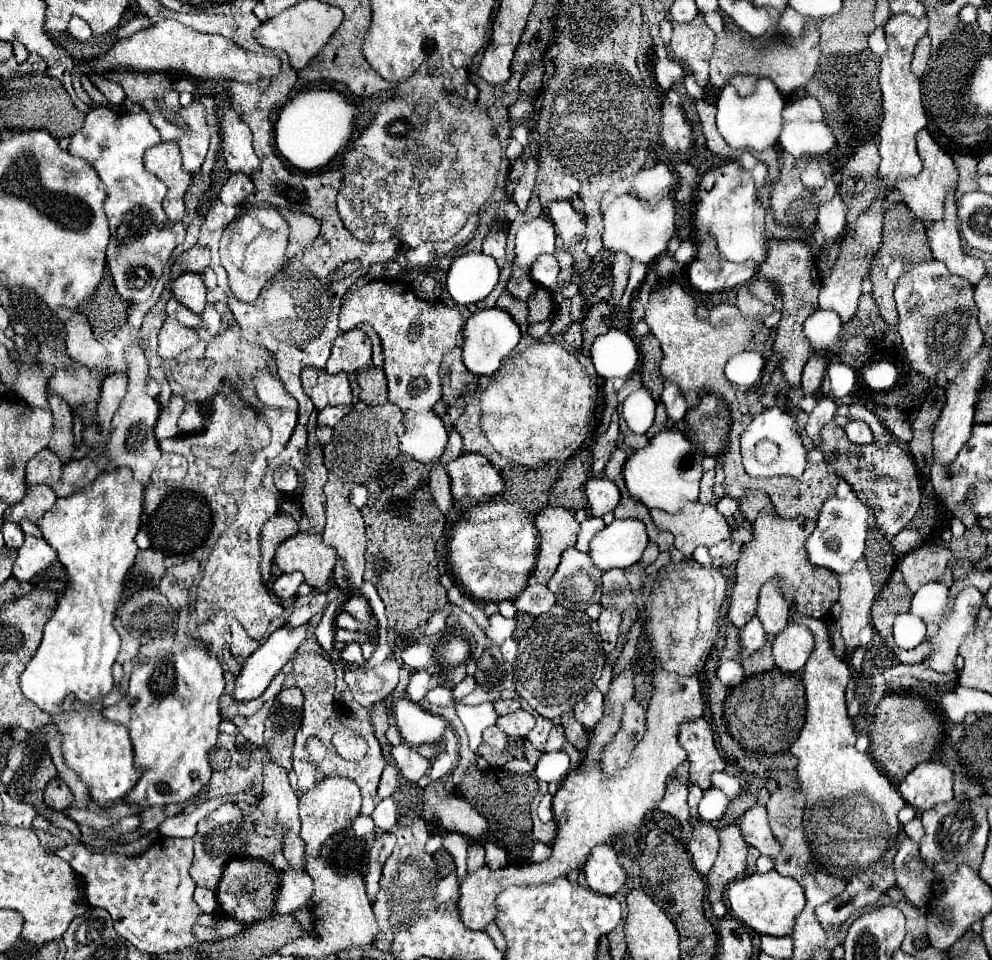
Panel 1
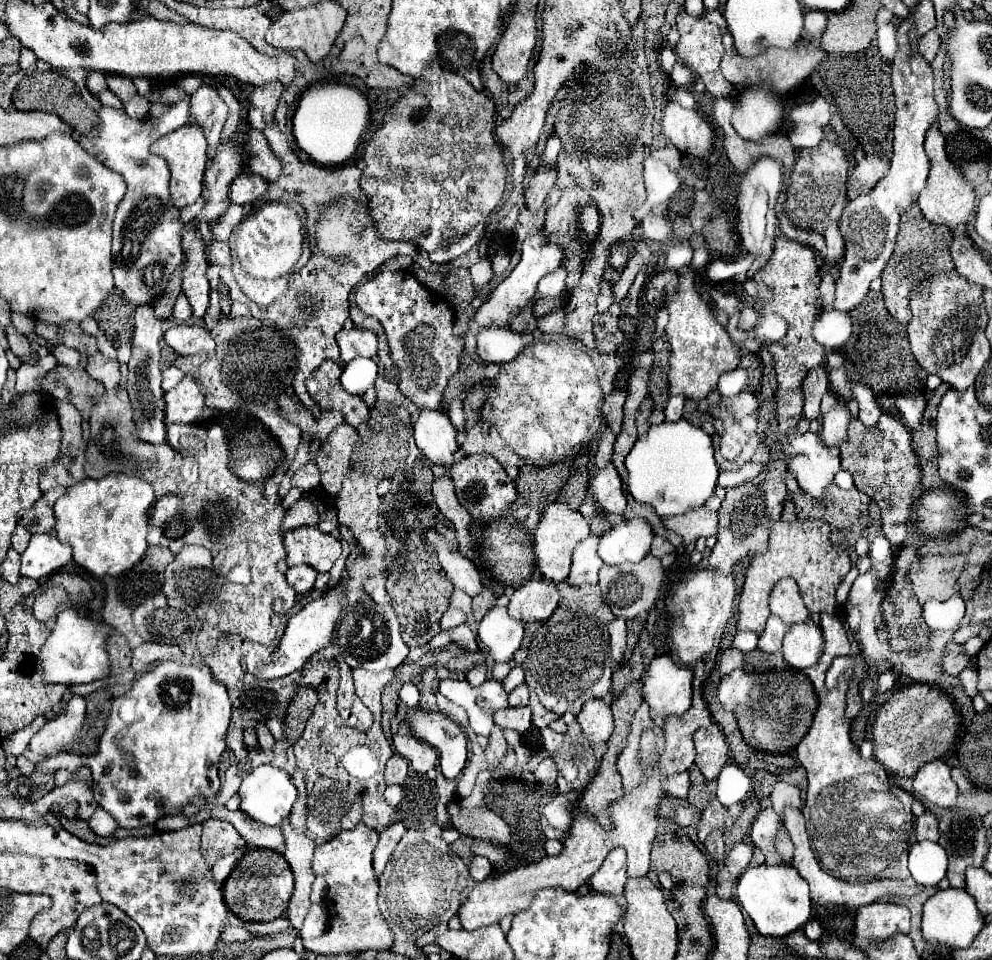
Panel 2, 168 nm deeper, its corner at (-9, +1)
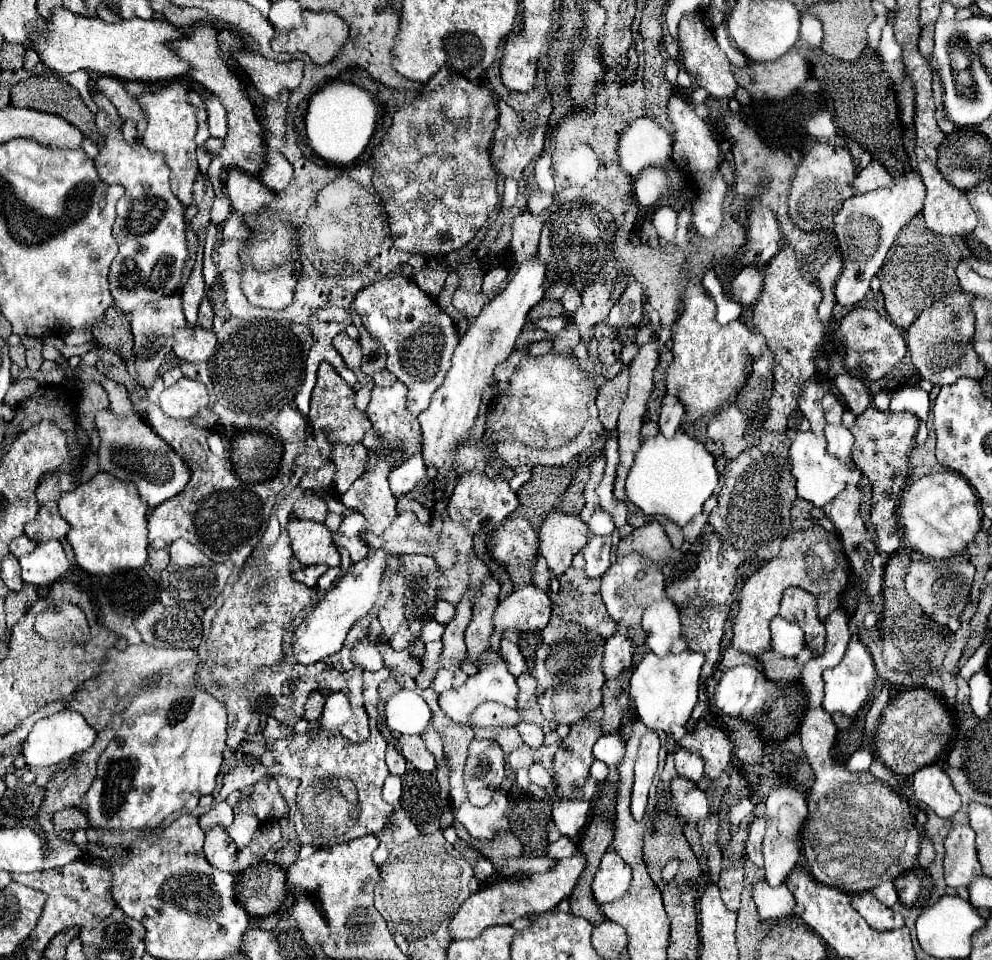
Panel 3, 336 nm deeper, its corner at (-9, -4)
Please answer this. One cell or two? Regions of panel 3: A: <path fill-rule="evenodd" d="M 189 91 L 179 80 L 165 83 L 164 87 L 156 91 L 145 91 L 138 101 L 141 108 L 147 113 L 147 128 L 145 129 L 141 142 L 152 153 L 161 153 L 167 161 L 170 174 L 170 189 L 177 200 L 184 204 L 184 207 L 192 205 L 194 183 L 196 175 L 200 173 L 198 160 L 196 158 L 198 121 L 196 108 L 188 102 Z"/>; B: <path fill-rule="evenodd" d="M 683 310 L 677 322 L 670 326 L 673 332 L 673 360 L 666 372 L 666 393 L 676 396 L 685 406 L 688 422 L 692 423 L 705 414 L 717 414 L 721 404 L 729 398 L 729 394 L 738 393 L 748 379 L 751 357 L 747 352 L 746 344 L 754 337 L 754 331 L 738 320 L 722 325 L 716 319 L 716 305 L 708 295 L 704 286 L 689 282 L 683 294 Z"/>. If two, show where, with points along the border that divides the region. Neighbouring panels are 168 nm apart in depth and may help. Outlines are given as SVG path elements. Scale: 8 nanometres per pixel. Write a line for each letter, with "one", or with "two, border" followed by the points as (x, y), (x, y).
A: one
B: one

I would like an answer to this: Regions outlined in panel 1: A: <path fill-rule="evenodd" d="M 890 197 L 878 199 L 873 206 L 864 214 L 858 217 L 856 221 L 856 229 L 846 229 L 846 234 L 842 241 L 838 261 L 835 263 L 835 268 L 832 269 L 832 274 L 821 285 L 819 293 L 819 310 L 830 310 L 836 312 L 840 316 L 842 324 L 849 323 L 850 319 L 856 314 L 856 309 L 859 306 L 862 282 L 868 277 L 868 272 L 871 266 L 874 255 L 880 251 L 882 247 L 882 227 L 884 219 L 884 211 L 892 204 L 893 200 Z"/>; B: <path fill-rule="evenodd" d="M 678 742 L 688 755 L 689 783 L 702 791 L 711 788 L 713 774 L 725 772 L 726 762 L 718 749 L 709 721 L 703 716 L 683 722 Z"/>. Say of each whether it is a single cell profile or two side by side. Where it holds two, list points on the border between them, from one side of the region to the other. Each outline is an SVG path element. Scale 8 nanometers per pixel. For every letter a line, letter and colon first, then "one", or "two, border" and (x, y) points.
A: one
B: one

